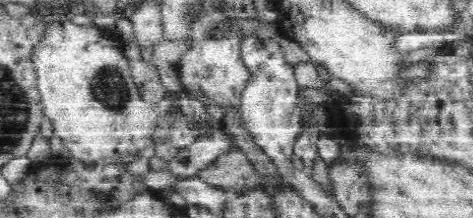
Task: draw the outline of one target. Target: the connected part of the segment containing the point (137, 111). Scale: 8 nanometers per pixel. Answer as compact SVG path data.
M70 20L49 24L46 38L39 44L32 60L40 72L44 114L54 124L54 134L60 136L72 156L86 164L102 159L119 162L123 156L140 152L154 141L160 120L169 114L170 105L165 98L144 100L133 80L130 60L124 54L124 43L106 38L98 22L91 26L76 25Z

